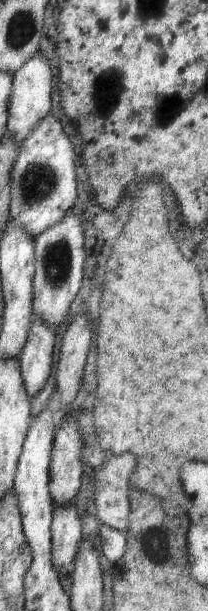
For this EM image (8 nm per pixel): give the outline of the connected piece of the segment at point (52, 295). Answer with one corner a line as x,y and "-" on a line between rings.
70,209
56,225
34,237
33,242
35,260
31,313
54,331
55,327
65,321
69,305
84,281
83,263
86,254
81,223

